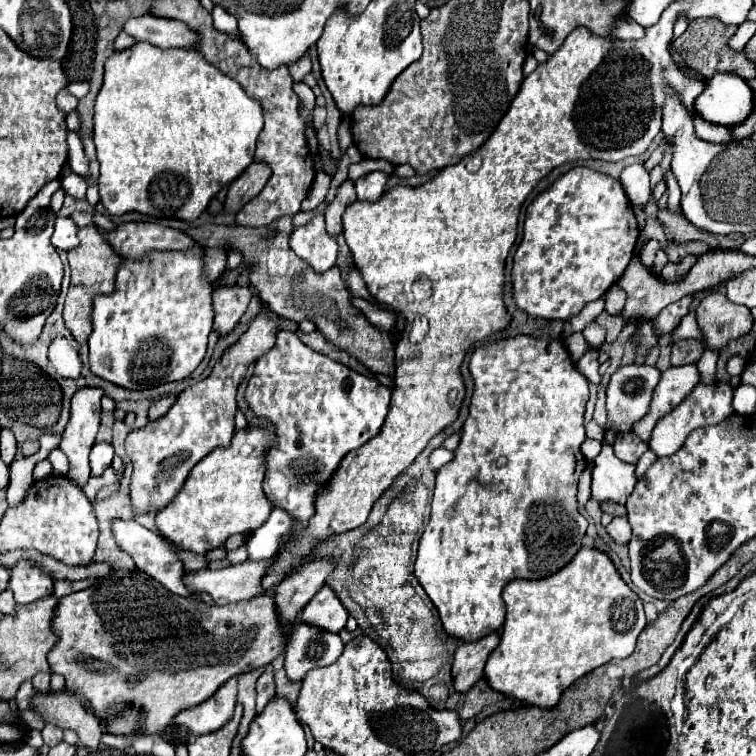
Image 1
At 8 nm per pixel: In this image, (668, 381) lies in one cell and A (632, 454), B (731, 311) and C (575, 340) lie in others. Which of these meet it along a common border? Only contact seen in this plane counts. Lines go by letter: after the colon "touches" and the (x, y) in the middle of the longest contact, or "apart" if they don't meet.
A: touches (639, 438)
B: apart
C: apart

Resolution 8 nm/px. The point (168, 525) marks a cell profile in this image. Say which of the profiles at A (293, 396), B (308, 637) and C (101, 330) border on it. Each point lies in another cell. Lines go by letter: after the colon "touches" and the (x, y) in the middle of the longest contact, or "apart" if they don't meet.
A: touches (265, 471)
B: apart
C: apart

